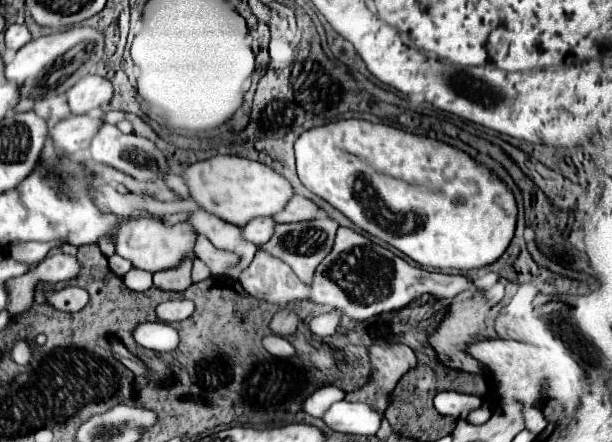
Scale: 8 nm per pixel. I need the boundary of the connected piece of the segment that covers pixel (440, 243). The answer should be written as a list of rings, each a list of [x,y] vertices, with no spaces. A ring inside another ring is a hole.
[[[351,118],[319,125],[301,133],[295,143],[295,157],[297,173],[305,187],[337,207],[357,227],[397,247],[425,269],[435,267],[441,271],[459,271],[491,265],[505,253],[513,239],[517,223],[517,203],[513,193],[499,177],[493,177],[493,173],[485,165],[477,163],[465,151],[455,149],[443,141],[407,133],[382,122],[369,123]]]

